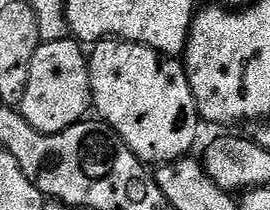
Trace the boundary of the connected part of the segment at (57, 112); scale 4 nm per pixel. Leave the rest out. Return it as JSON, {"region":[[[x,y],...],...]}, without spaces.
{"region":[[[74,38],[42,42],[33,62],[29,62],[29,82],[25,82],[25,98],[17,108],[25,122],[46,136],[56,136],[80,123],[92,111],[89,56],[84,45]]]}

